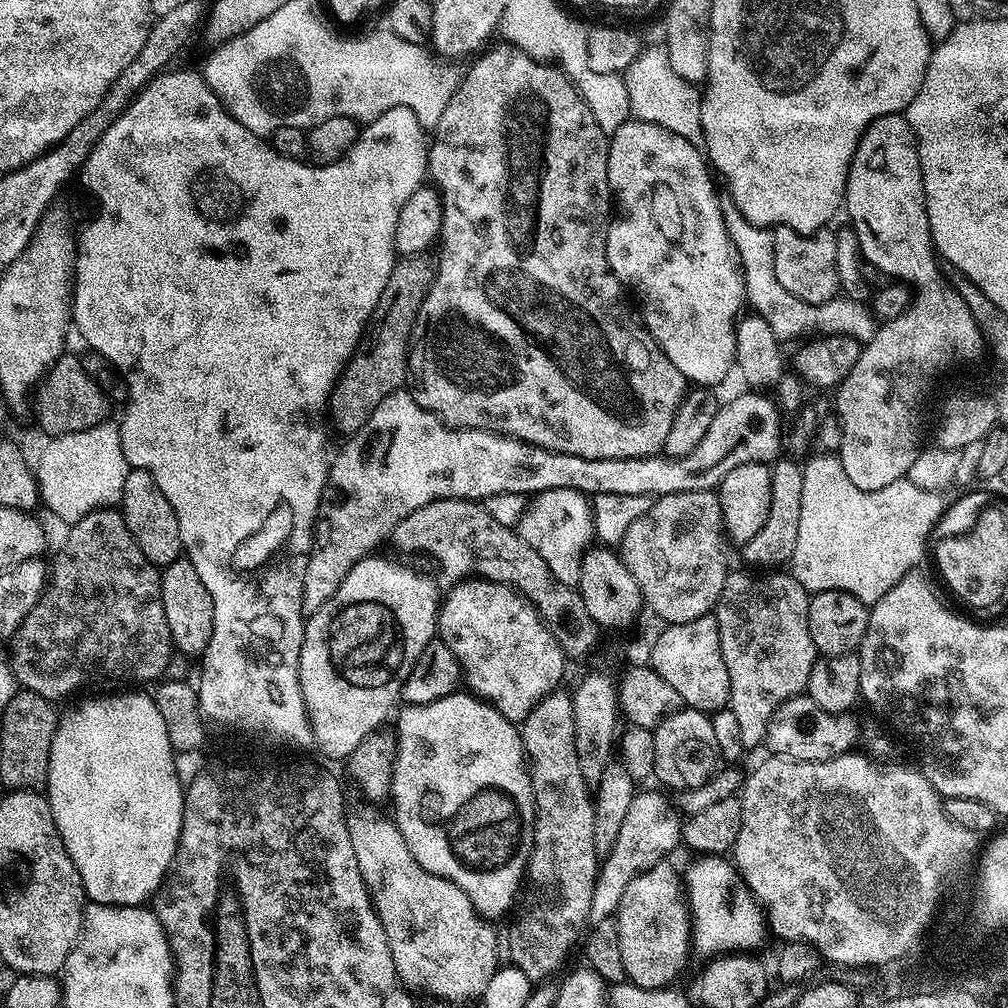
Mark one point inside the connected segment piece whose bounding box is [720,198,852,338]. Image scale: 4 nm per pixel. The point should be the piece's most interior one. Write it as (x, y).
(755, 245)

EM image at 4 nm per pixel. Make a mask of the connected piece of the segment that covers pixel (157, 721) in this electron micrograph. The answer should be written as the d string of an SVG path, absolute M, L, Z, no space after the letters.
M124 690L121 696L116 694L96 694L93 700L84 700L77 708L59 717L56 733L50 746L50 762L48 763L48 782L46 795L48 805L54 814L54 822L58 826L58 834L78 870L84 883L84 895L93 904L122 904L140 906L144 900L158 891L172 867L172 859L180 841L182 830L182 814L184 813L185 789L178 782L176 758L170 746L170 734L166 734L166 722L162 722L162 714L158 714L158 706L151 695L143 696L140 690Z

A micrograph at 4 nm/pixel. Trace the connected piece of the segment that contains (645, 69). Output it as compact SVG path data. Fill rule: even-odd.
M641 47L632 65L622 73L626 86L626 94L630 98L631 115L638 120L662 126L682 138L686 142L700 146L704 142L702 130L702 110L700 109L701 93L697 85L686 82L678 70L670 64L670 54L667 47Z

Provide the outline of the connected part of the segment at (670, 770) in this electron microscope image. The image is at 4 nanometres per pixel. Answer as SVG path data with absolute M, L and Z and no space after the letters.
M687 706L673 710L656 725L652 737L654 776L665 784L665 789L685 790L702 786L717 771L718 753L714 742L714 726L709 713Z

